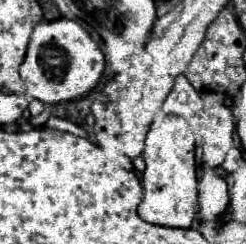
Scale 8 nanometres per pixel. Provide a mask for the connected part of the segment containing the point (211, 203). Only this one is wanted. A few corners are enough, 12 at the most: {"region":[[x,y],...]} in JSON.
{"region":[[203,170],[199,182],[199,216],[215,220],[227,208],[225,180]]}

